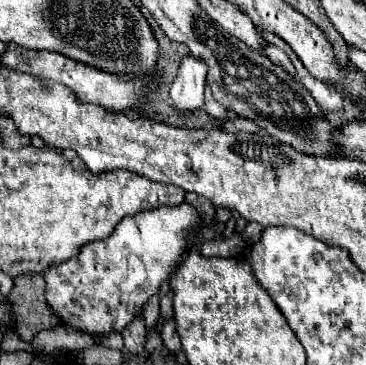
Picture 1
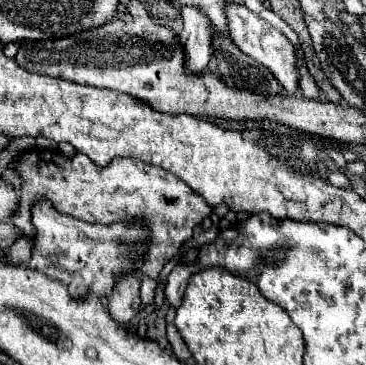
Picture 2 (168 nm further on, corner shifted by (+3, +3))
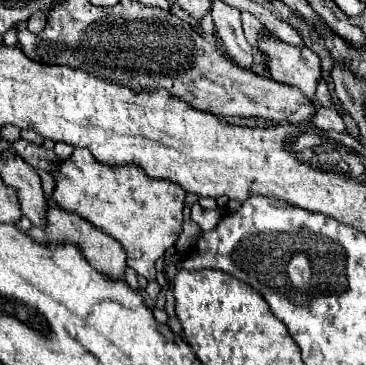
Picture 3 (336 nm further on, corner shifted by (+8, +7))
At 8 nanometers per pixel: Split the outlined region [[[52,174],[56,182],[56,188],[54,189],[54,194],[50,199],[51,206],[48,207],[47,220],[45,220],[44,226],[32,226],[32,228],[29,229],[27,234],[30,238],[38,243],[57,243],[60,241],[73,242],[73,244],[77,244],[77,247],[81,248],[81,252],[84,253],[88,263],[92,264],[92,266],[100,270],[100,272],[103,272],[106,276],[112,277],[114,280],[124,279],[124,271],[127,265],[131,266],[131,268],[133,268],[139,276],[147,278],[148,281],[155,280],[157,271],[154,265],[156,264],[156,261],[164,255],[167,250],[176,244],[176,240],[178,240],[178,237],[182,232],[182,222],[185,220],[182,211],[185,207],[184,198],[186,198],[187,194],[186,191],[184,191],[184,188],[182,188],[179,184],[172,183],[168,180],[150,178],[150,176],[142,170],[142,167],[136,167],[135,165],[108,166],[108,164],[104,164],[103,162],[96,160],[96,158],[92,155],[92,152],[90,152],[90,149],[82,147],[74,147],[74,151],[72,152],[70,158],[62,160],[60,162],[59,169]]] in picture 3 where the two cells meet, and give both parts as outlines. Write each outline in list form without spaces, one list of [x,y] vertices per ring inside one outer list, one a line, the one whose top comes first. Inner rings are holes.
[[[74,147],[74,151],[72,152],[70,158],[62,160],[60,162],[59,169],[52,174],[56,182],[56,188],[53,191],[54,194],[52,195],[50,202],[57,204],[57,207],[59,208],[64,208],[65,211],[75,212],[77,216],[81,217],[81,219],[88,220],[89,223],[92,223],[93,227],[99,228],[101,232],[105,232],[109,236],[112,236],[112,238],[118,240],[126,252],[127,265],[131,266],[131,268],[133,268],[139,276],[147,278],[148,281],[155,280],[157,271],[154,265],[156,264],[156,261],[164,255],[167,250],[176,244],[176,240],[178,240],[178,237],[182,232],[182,222],[185,220],[182,211],[185,207],[184,198],[186,198],[187,194],[186,191],[184,191],[184,188],[182,188],[179,184],[172,183],[168,180],[150,178],[150,176],[142,170],[142,167],[136,167],[135,165],[108,166],[108,164],[104,164],[103,162],[96,160],[96,158],[92,155],[92,152],[90,152],[90,149],[82,147]]]
[[[51,202],[51,206],[48,207],[45,225],[32,226],[27,234],[38,243],[73,242],[73,244],[77,244],[77,247],[81,248],[81,252],[84,253],[88,263],[92,264],[100,272],[103,272],[108,277],[112,277],[114,280],[124,279],[127,257],[120,242],[105,232],[101,232],[99,228],[93,227],[92,223],[89,223],[88,220],[81,219],[75,212],[65,211],[64,208],[59,208],[57,204]]]

